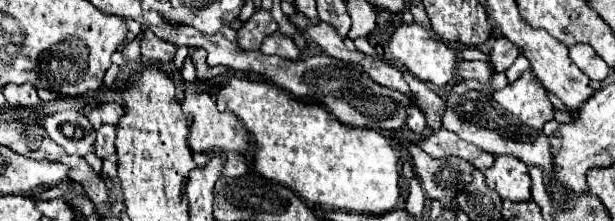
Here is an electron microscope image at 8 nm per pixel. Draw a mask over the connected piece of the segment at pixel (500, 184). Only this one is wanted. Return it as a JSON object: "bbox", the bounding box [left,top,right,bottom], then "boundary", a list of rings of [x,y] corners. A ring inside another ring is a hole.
{"bbox":[485,155,531,203],"boundary":[[[497,155],[493,167],[485,171],[485,181],[501,199],[509,199],[513,203],[531,199],[529,169],[523,161],[511,155]]]}

